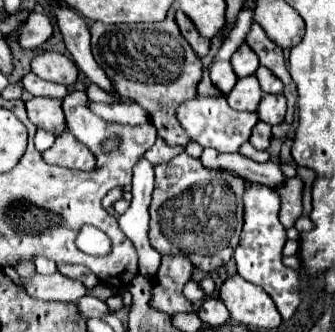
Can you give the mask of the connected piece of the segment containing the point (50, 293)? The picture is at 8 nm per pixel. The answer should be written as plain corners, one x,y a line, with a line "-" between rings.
35,273
27,279
21,279
25,291
35,297
35,299
43,299
43,301
65,301
65,303
75,303
79,297
83,295
95,295
99,299
107,299
113,295
113,289
109,285
97,285
93,289
85,289
85,285
77,279
69,279
63,277
61,273
53,273
53,275
41,275

